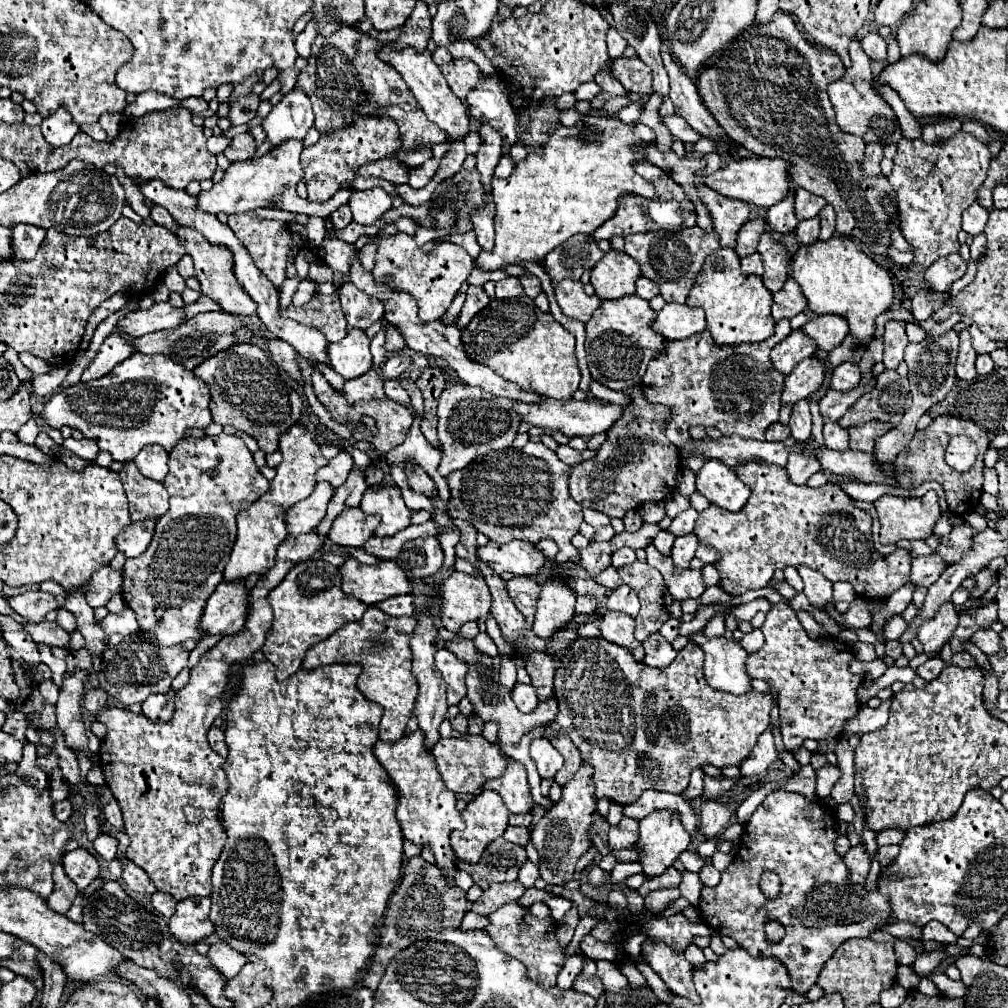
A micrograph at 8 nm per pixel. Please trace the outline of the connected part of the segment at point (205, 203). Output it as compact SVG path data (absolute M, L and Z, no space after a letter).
M287 139L281 145L273 147L271 151L267 151L263 157L259 159L251 159L251 161L241 161L241 163L231 163L229 169L225 171L223 179L219 183L213 185L211 191L201 191L197 201L199 207L207 213L243 213L243 211L251 211L251 209L285 209L291 213L305 213L305 215L317 215L317 217L329 217L341 203L347 203L349 199L349 191L351 189L341 189L341 193L333 195L333 199L325 201L325 203L311 203L307 199L301 199L297 195L297 183L303 179L303 167L299 163L299 155L303 151L303 141L297 139Z

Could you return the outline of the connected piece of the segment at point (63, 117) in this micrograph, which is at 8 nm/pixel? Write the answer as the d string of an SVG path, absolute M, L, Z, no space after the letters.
M57 109L57 113L53 113L51 117L43 119L41 123L41 133L45 137L45 141L49 141L51 147L63 147L67 143L71 143L71 139L77 133L77 125L73 125L73 119L69 117L67 109Z

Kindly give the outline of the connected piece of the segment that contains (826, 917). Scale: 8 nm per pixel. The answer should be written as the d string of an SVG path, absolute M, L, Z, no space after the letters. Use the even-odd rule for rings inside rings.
M773 791L755 809L745 833L741 837L741 849L737 851L733 863L723 871L721 883L717 887L703 887L701 891L701 915L719 935L733 937L739 947L743 947L753 957L773 957L781 961L791 977L793 993L807 993L815 983L819 969L835 953L835 949L847 939L859 939L875 933L885 923L895 923L891 917L889 895L883 895L879 887L867 891L863 883L853 883L849 879L849 869L843 857L835 851L837 839L837 813L823 799L809 801L799 793ZM765 871L775 871L781 879L781 895L771 901L759 889L759 877ZM777 921L785 927L785 937L779 943L769 943L765 937L765 923Z

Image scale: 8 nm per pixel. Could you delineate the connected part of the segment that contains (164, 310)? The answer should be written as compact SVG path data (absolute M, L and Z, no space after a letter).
M155 303L155 305L153 305L151 309L147 309L147 311L139 309L139 311L135 311L135 313L125 315L123 319L117 321L117 325L115 325L115 329L111 331L111 335L109 335L109 337L103 341L103 345L99 347L99 353L97 353L97 355L93 357L93 361L87 365L87 369L85 369L83 375L81 375L81 381L99 379L99 377L107 375L109 371L113 371L113 367L119 365L119 363L123 363L129 355L133 355L133 351L135 351L135 347L133 347L133 337L137 339L137 337L141 337L141 335L145 335L145 333L153 333L153 331L161 331L161 329L173 329L173 327L177 327L181 321L183 321L183 309L175 309L175 307L171 307L169 303Z

